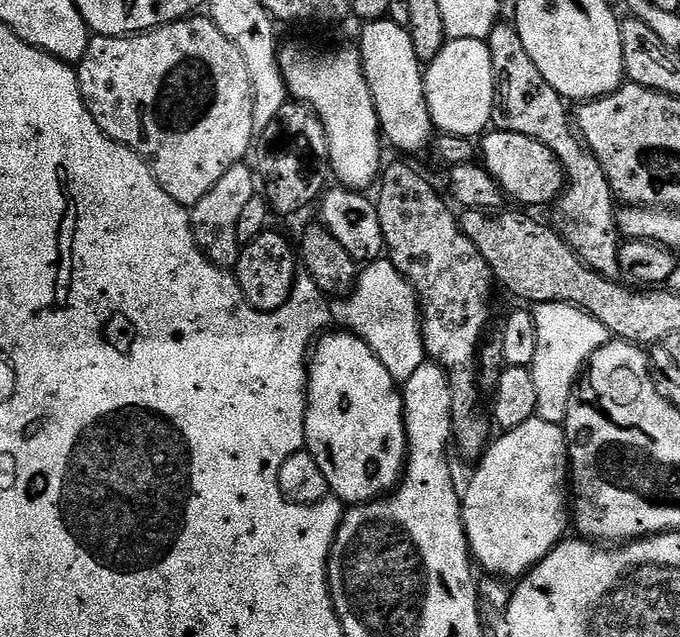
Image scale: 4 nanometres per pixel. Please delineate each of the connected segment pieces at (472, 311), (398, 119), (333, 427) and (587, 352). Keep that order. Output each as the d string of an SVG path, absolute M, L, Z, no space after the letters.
M400 162L390 165L387 163L380 176L379 188L380 200L375 201L375 206L382 222L387 259L408 279L420 301L420 329L427 359L440 365L448 376L452 395L452 438L455 451L457 448L466 459L479 461L490 443L488 416L480 405L482 385L478 375L478 353L485 339L484 331L488 328L488 315L492 312L492 271L486 258L478 254L478 246L474 246L474 242L470 242L470 238L466 238L466 234L460 229L457 213L448 209L449 201L443 195L438 196L433 186L420 173Z
M390 19L374 20L363 25L360 32L360 65L364 67L364 77L374 98L376 113L380 119L383 139L388 140L400 152L420 152L427 149L434 139L434 125L424 101L424 74L418 54L414 54L414 42L408 29L398 26Z
M347 330L329 331L315 341L308 365L308 409L304 423L306 450L326 474L328 491L345 505L370 504L388 495L402 479L408 454L404 428L404 397L390 370L378 362L374 350Z
M546 302L531 309L534 326L538 330L538 350L534 350L531 364L534 387L538 393L536 416L546 422L563 425L572 390L576 387L588 360L602 346L610 342L606 326L581 308L558 302Z

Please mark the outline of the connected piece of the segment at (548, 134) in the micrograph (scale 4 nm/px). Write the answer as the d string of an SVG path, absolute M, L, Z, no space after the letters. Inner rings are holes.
M496 23L486 41L490 50L490 62L494 62L496 83L492 124L502 132L526 134L526 138L542 142L542 146L556 155L556 161L564 167L566 181L566 191L558 201L561 224L558 231L585 266L602 274L602 278L619 281L621 274L618 254L622 237L616 227L618 208L614 203L610 182L600 163L592 157L574 131L570 108L564 97L556 93L546 78L542 78L542 70L534 66L534 58L526 54L526 46L522 46L522 38L515 23L504 23Z

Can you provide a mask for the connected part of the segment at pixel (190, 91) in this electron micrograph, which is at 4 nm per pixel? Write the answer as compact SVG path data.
M193 14L182 20L175 20L173 24L161 24L159 28L153 28L151 32L141 32L134 36L98 36L93 35L86 46L86 54L80 59L76 68L76 77L82 90L84 104L90 110L94 122L111 140L117 140L119 144L124 144L130 150L134 150L143 156L144 160L150 166L154 178L174 198L185 206L197 204L230 170L234 165L241 163L245 159L244 155L248 151L251 153L254 148L254 137L257 135L257 128L254 126L254 98L252 97L252 83L250 82L250 70L246 70L246 58L238 54L238 46L218 30L218 26L204 14Z

